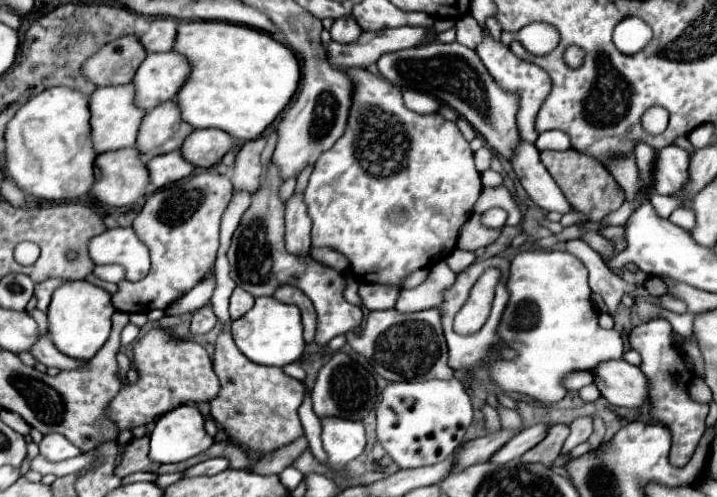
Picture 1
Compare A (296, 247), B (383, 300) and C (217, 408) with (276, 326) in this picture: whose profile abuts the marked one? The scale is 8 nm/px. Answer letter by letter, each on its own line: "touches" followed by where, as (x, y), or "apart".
A: apart
B: apart
C: touches (245, 355)

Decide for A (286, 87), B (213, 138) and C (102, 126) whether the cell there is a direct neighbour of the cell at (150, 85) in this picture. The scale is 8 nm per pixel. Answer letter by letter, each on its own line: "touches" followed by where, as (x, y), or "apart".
A: touches (188, 72)
B: apart
C: touches (133, 99)

